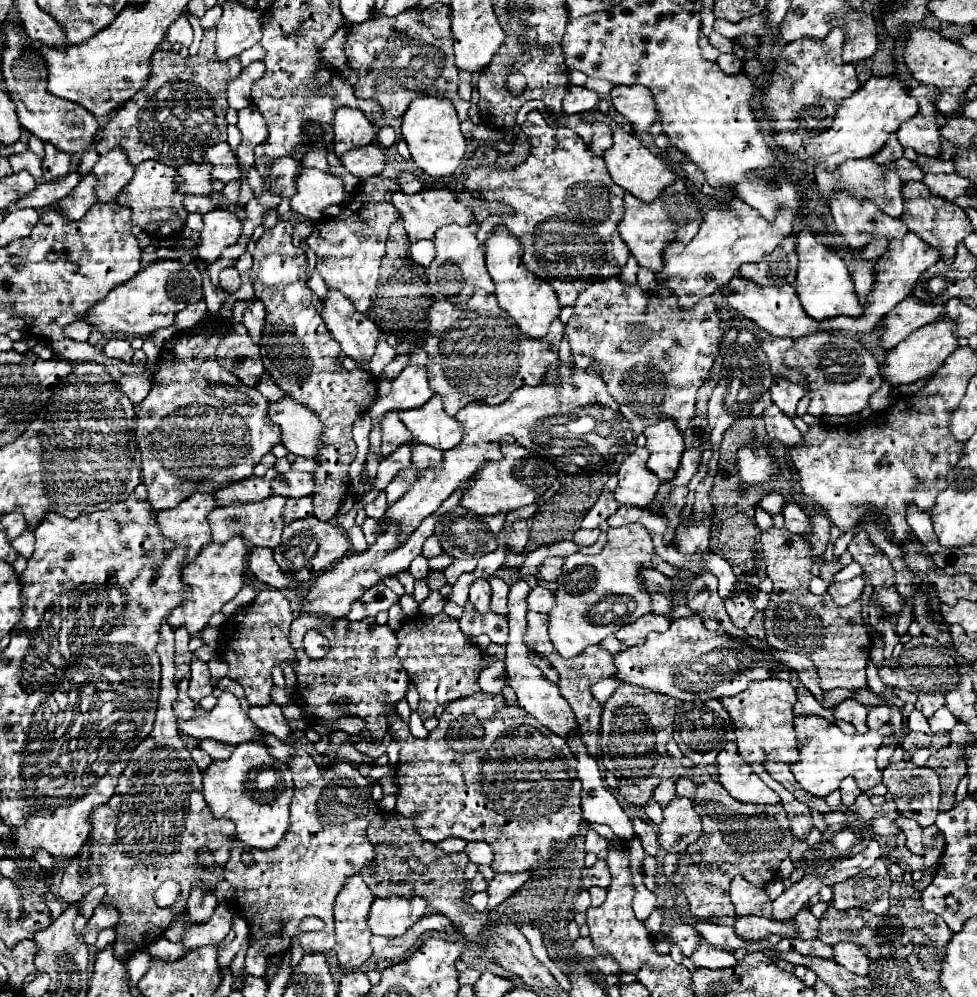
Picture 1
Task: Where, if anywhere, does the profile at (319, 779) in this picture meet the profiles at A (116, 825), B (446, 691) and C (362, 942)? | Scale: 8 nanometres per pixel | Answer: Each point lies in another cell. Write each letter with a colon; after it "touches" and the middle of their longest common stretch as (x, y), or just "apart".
A: touches (226, 864)
B: apart
C: touches (333, 909)

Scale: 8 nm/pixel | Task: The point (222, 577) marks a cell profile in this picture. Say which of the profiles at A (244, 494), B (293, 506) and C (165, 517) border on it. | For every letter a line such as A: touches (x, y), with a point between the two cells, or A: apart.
A: apart
B: apart
C: touches (199, 552)

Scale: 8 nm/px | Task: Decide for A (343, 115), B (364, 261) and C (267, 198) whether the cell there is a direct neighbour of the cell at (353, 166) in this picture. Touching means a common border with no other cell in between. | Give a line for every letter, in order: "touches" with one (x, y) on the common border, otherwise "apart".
A: touches (356, 148)
B: touches (370, 176)
C: apart

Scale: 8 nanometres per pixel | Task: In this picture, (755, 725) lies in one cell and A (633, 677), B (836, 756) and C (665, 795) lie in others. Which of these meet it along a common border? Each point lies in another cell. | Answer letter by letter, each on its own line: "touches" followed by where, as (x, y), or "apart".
A: touches (747, 687)
B: touches (797, 747)
C: apart

